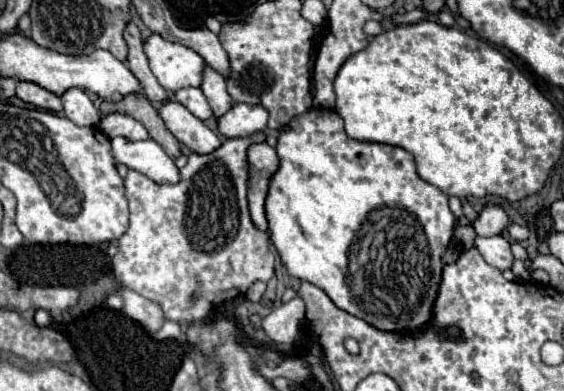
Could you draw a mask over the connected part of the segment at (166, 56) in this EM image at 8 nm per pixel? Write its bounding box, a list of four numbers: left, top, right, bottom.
[144,33,204,93]

